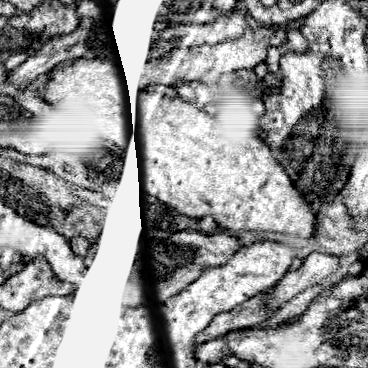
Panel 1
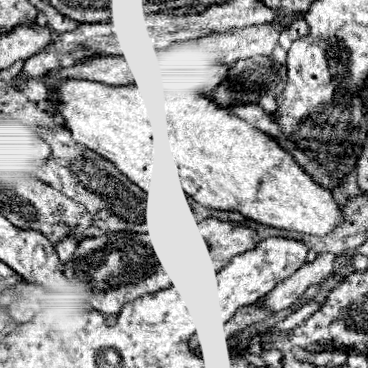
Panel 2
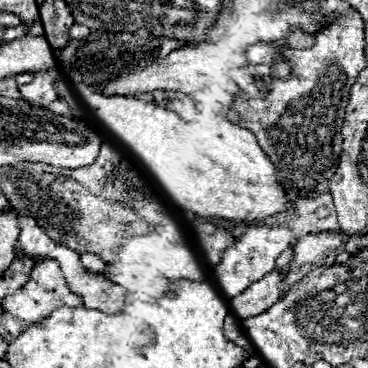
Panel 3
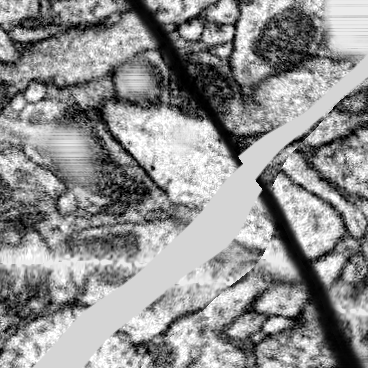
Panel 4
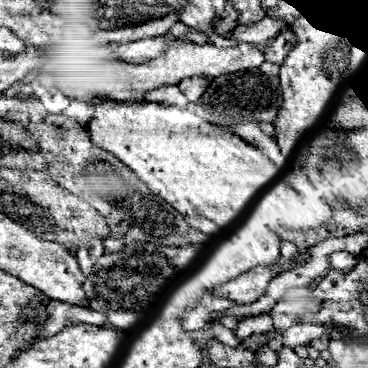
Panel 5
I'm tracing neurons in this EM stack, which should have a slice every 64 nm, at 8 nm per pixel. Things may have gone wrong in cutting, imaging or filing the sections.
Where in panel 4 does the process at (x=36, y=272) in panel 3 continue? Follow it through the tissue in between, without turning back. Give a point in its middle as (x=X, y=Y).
(x=63, y=291)

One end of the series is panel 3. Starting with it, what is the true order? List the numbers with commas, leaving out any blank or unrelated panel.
3, 1, 2, 5, 4

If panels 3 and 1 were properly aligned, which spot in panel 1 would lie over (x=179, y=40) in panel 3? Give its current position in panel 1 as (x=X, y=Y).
(x=205, y=32)

